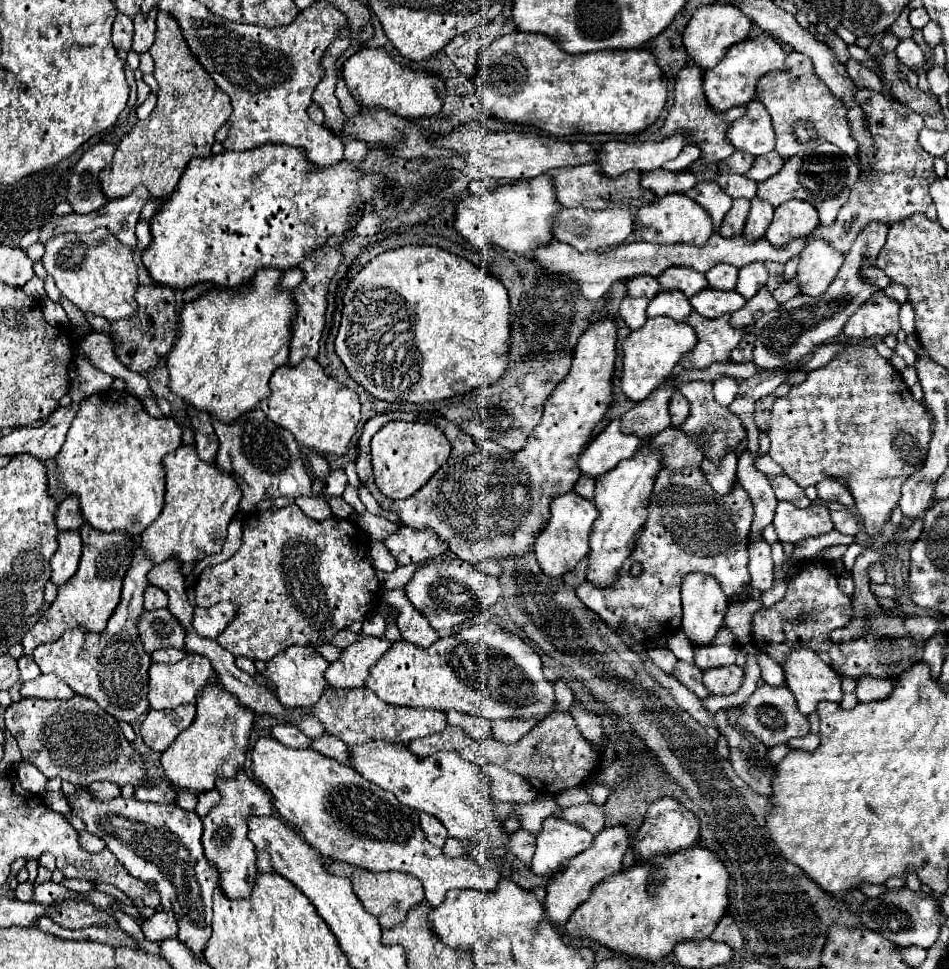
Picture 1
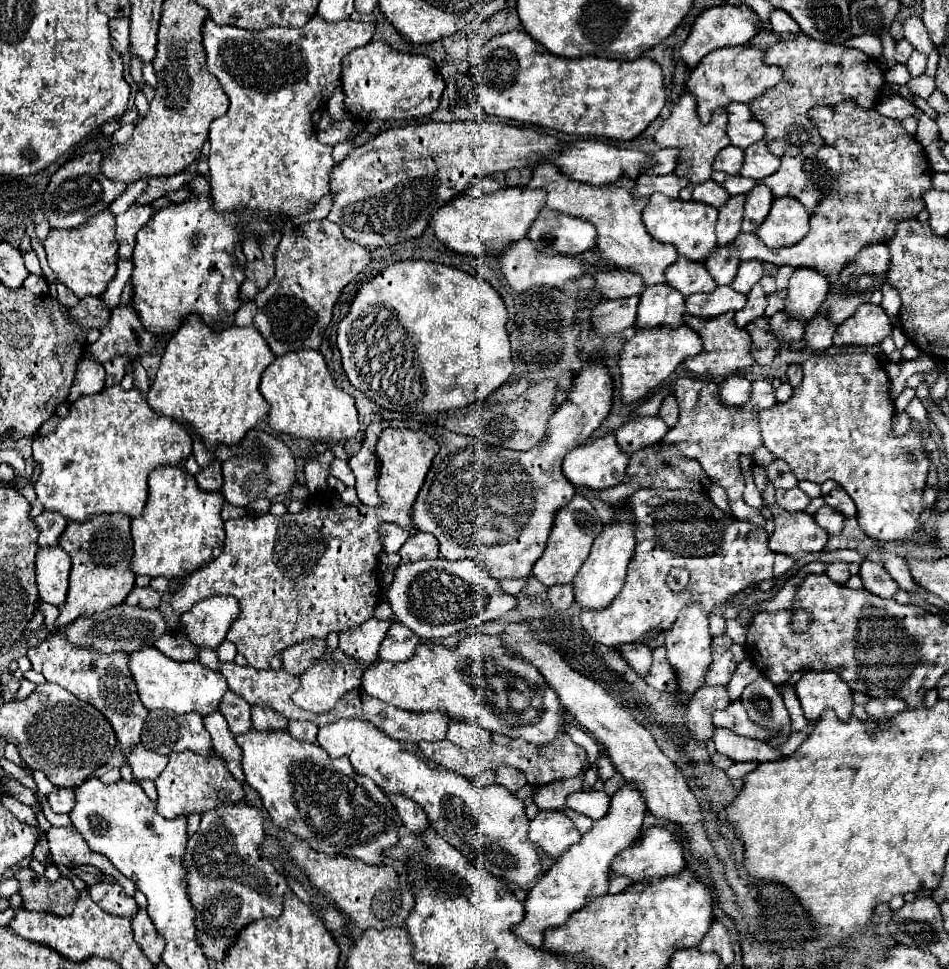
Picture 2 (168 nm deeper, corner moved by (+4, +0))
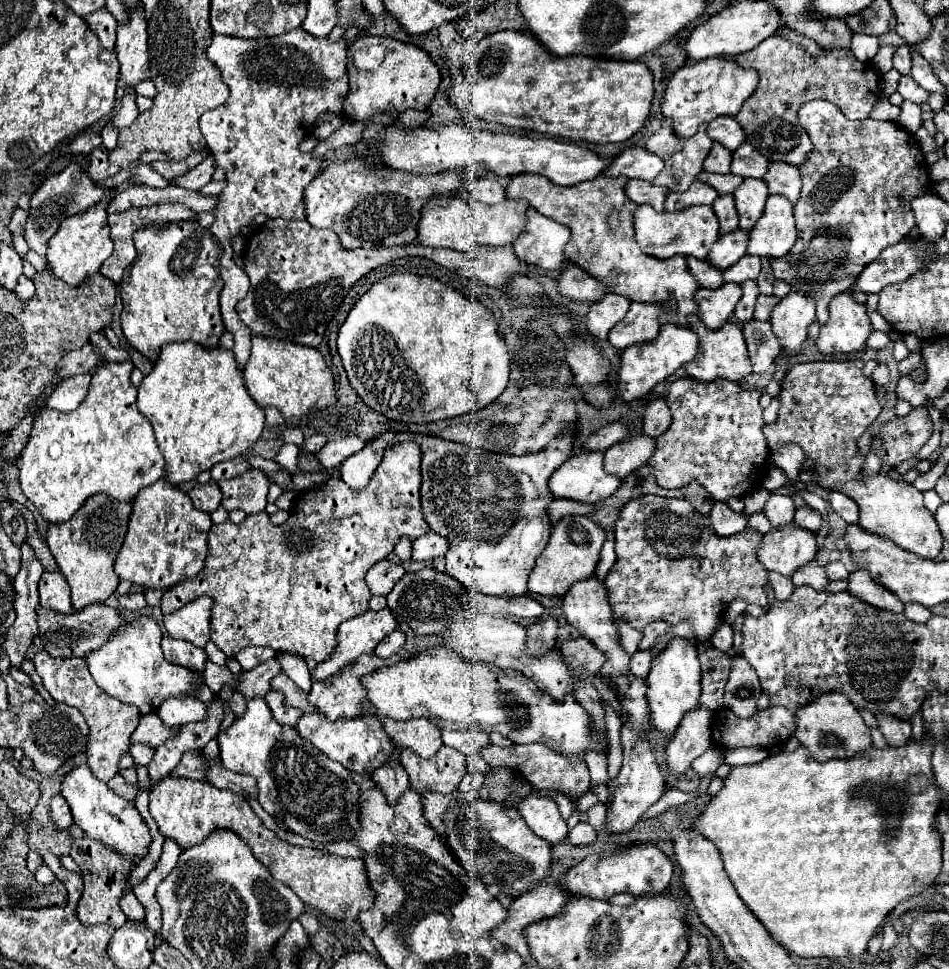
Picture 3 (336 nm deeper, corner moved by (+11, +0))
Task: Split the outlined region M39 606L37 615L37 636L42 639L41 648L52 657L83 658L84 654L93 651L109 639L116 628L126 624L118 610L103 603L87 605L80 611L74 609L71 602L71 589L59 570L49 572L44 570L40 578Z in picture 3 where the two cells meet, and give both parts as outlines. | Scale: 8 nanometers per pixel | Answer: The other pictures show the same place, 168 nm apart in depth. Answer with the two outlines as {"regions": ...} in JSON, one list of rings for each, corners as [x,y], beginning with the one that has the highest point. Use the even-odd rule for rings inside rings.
{"regions":[[[[44,570],[40,578],[39,606],[70,614],[75,611],[71,602],[71,589],[59,570],[49,572]]],[[[103,603],[87,605],[80,611],[75,610],[70,614],[38,606],[36,615],[37,636],[42,639],[40,647],[52,657],[64,658],[83,658],[84,654],[88,654],[89,651],[100,647],[101,644],[105,643],[105,640],[109,639],[109,635],[112,635],[116,628],[123,626],[127,622],[116,608],[108,607]]]]}

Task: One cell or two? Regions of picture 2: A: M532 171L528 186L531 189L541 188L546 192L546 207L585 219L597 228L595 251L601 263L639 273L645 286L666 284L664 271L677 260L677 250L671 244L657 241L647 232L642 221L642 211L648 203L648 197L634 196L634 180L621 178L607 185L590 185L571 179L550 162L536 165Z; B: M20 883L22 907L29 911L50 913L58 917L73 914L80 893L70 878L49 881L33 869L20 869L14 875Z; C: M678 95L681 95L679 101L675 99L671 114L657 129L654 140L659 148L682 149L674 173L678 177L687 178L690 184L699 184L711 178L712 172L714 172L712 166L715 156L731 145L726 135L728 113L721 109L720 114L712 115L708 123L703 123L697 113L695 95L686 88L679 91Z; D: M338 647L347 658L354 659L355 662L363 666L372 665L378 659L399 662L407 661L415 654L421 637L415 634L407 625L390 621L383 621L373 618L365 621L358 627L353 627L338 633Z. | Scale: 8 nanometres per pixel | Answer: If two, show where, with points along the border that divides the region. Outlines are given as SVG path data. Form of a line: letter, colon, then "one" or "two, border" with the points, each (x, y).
A: one
B: one
C: one
D: two, border (392, 623), (379, 647), (379, 658)

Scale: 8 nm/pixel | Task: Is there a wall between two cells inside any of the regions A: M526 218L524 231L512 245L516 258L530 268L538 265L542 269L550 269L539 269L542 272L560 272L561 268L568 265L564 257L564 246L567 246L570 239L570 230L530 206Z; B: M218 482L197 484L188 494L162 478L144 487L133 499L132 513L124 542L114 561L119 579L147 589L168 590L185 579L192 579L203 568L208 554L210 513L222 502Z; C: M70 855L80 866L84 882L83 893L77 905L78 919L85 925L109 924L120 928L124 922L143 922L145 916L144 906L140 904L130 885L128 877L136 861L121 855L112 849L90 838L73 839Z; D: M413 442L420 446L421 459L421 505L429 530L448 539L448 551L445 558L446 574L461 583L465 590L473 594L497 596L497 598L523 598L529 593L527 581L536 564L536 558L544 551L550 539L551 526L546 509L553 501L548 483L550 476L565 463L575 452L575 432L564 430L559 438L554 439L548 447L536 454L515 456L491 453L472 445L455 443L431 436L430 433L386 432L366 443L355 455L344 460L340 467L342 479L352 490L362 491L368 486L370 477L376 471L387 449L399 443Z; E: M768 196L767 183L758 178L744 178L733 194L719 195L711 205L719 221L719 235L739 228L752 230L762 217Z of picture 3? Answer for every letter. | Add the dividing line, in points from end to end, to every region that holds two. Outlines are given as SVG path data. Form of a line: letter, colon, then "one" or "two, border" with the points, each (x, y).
A: one
B: two, border (189, 495), (192, 504), (197, 509), (208, 514)
C: two, border (131, 891), (128, 891), (119, 901), (123, 917), (126, 920)
D: one
E: two, border (733, 194), (736, 211), (739, 227)

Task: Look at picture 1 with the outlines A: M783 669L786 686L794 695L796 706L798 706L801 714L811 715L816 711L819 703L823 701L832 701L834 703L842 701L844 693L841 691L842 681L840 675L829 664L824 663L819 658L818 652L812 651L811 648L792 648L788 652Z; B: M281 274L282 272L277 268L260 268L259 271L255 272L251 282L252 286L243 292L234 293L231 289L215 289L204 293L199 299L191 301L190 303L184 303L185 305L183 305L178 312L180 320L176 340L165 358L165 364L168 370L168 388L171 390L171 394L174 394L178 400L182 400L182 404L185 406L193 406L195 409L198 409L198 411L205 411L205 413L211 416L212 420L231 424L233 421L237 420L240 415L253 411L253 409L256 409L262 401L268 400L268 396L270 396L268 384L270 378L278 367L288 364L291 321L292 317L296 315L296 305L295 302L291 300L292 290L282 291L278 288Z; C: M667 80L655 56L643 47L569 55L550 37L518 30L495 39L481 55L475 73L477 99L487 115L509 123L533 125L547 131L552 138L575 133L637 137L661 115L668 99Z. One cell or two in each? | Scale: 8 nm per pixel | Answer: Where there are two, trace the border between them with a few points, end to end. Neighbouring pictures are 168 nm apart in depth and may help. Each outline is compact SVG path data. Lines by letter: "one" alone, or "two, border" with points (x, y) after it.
A: one
B: one
C: one

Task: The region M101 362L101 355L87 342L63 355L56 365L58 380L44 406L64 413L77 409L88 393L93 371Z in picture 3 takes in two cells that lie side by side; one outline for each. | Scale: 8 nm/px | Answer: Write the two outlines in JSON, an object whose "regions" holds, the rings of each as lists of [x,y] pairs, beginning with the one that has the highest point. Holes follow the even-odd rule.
{"regions":[[[[86,342],[86,345],[75,351],[70,351],[58,361],[56,365],[56,374],[58,376],[56,385],[62,383],[67,377],[73,377],[73,375],[93,373],[101,362],[101,355],[96,354],[92,345]]],[[[92,373],[67,377],[62,383],[52,387],[53,392],[44,406],[64,413],[77,409],[79,403],[84,400],[84,396],[88,393],[91,380]]]]}

